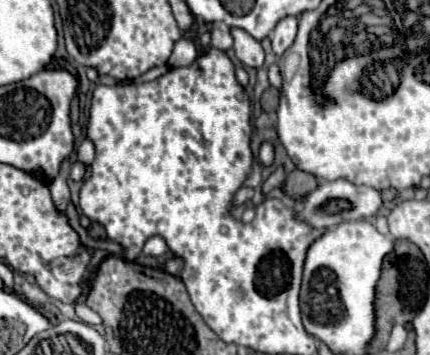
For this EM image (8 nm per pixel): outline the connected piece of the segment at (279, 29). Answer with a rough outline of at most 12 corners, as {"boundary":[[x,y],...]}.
{"boundary":[[283,17],[271,35],[281,57],[295,41],[297,19]]}

